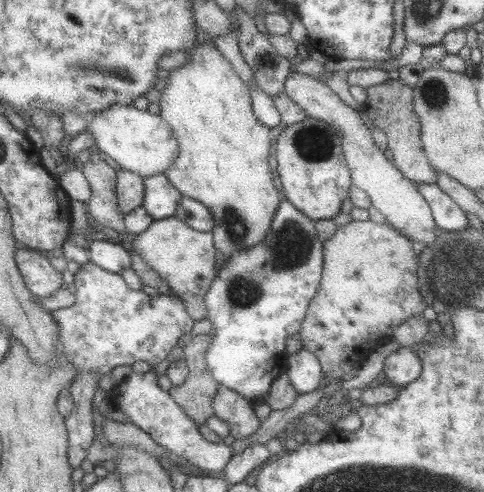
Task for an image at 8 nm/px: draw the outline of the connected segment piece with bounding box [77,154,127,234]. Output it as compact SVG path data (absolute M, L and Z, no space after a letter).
M99 154L90 156L85 164L77 164L88 180L92 196L87 201L87 212L93 223L107 226L119 234L127 230L125 214L119 207L117 197L117 171L108 165Z

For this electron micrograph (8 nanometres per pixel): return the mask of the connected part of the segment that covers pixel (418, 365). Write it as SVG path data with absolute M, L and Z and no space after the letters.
M400 347L386 357L383 372L391 384L404 386L421 375L422 363L410 347Z

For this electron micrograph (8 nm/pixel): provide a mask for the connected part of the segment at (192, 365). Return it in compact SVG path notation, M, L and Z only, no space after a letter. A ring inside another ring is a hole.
M209 333L197 335L183 348L189 375L184 384L169 391L173 400L198 425L205 424L213 414L212 400L220 385L208 370L205 357L212 337Z

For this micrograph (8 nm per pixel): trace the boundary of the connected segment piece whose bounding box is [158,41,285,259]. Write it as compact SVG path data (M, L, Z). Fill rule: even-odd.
M198 41L187 52L190 54L187 63L170 71L165 78L166 86L158 102L161 118L172 128L180 147L176 162L164 170L164 175L183 197L198 200L210 209L215 220L211 230L215 248L227 259L262 242L285 196L272 175L274 166L270 166L268 160L273 143L271 129L254 116L251 90L245 80L214 43Z

